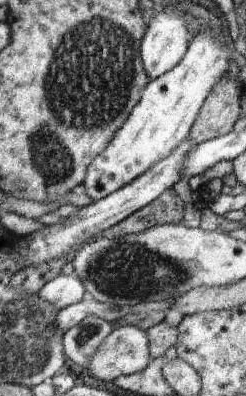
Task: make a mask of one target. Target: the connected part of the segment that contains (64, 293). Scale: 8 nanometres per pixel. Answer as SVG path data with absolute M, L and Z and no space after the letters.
M75 273L58 275L39 292L39 295L60 310L81 303L89 296L82 279Z

